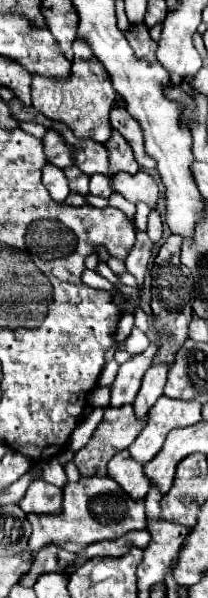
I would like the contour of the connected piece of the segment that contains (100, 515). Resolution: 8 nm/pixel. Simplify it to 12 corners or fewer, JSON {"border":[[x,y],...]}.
{"border":[[111,477],[65,483],[61,515],[27,515],[29,551],[83,551],[145,529]]}

